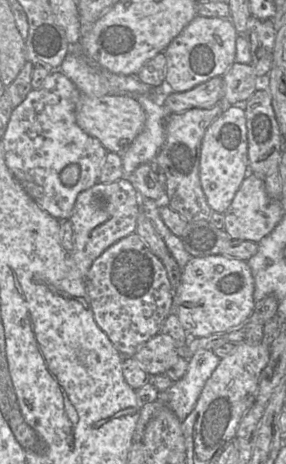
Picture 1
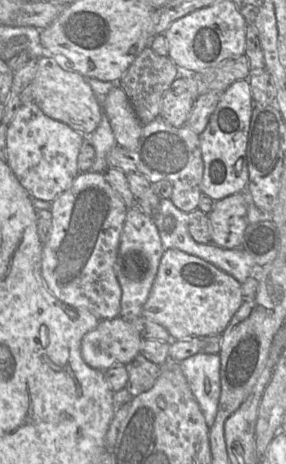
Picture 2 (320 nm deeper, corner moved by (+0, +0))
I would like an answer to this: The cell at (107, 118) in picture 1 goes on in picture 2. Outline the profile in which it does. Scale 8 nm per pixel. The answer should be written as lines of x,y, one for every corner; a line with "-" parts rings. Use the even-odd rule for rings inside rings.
46,54
37,61
37,71
31,82
35,104
49,117
61,121
84,137
90,136
101,121
101,108
84,77
71,69
63,57

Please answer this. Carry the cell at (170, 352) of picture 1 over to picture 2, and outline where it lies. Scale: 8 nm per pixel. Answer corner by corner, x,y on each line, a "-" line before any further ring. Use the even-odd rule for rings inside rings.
123,317
100,319
97,326
81,340
82,359
88,366
99,371
106,371
115,364
126,365
140,353
142,340
131,322

